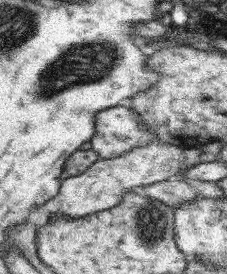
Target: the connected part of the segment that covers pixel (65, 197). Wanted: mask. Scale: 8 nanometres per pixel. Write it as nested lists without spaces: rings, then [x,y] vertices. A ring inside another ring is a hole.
[[[172,142],[148,143],[126,151],[120,156],[98,159],[84,172],[62,179],[58,194],[42,205],[49,221],[52,216],[83,217],[92,213],[116,207],[122,195],[130,190],[141,191],[150,183],[174,179],[174,175],[184,166],[183,146],[172,146]]]

